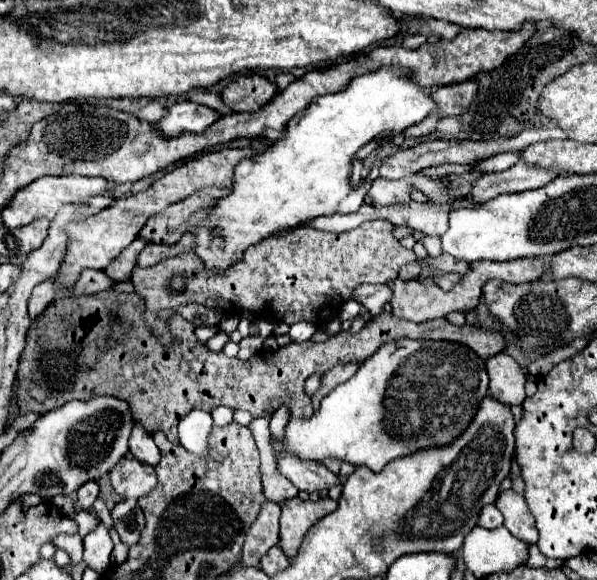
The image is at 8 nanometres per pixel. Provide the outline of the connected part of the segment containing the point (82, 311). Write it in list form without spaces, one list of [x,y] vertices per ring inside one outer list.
[[[115,289],[99,291],[93,295],[81,295],[81,297],[63,297],[53,301],[45,311],[55,311],[55,313],[41,313],[37,319],[33,319],[29,331],[27,331],[27,343],[19,361],[19,371],[17,371],[17,403],[21,409],[27,411],[37,411],[37,413],[47,413],[49,409],[63,407],[69,401],[87,401],[93,395],[113,395],[129,403],[131,415],[149,431],[153,433],[155,429],[165,431],[167,439],[175,445],[179,445],[177,437],[177,425],[183,417],[187,417],[193,409],[203,409],[203,411],[213,411],[219,405],[225,405],[229,409],[245,409],[257,419],[259,415],[275,413],[279,405],[287,405],[291,415],[289,419],[309,419],[313,413],[311,407],[311,397],[305,395],[303,385],[305,379],[313,373],[325,373],[327,369],[339,365],[339,363],[363,363],[369,359],[369,355],[375,353],[383,343],[391,339],[445,339],[445,341],[455,341],[471,347],[481,359],[487,359],[507,347],[505,337],[499,331],[485,331],[481,327],[473,325],[453,325],[447,319],[431,319],[425,323],[413,323],[413,321],[403,321],[393,317],[387,311],[381,311],[375,319],[371,319],[359,333],[345,333],[341,331],[339,335],[323,341],[323,343],[291,343],[287,347],[279,347],[277,351],[259,351],[247,361],[239,361],[237,357],[227,357],[225,353],[213,353],[207,349],[207,345],[199,343],[195,337],[195,325],[183,319],[181,315],[173,315],[169,319],[169,331],[171,335],[171,345],[165,347],[157,341],[153,331],[147,327],[145,321],[145,305],[143,299],[137,293],[123,293]]]

